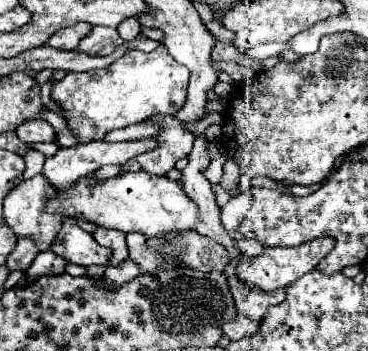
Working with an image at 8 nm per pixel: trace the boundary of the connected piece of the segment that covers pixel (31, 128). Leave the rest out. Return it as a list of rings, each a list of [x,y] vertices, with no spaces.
[[[29,119],[17,127],[17,135],[23,143],[55,141],[55,129],[45,119]]]

